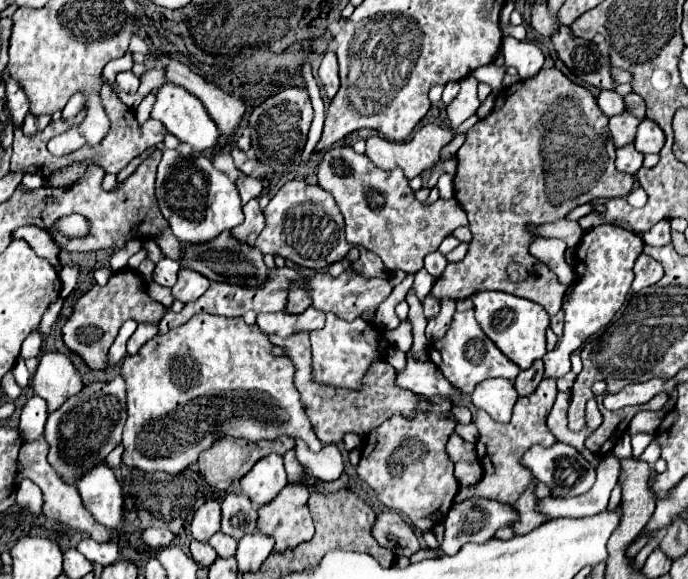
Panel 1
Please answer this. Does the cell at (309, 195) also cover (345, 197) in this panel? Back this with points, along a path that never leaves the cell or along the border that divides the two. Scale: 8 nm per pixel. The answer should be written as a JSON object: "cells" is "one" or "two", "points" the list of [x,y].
{"cells":"two","points":[[318,185],[323,190],[330,192],[331,196],[335,199],[344,218],[346,239],[352,247]]}

